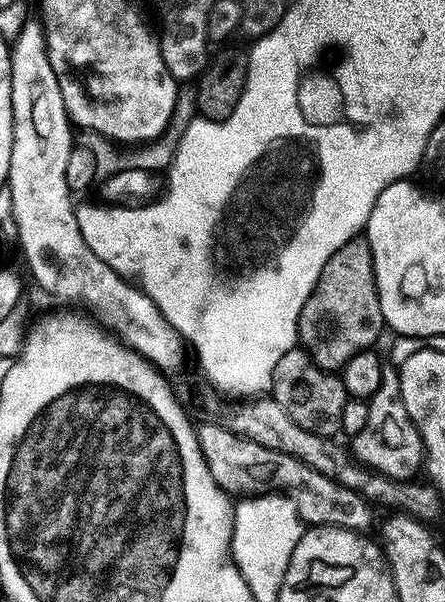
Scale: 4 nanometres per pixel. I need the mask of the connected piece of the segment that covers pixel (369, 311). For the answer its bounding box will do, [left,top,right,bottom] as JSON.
[298,237,385,373]

